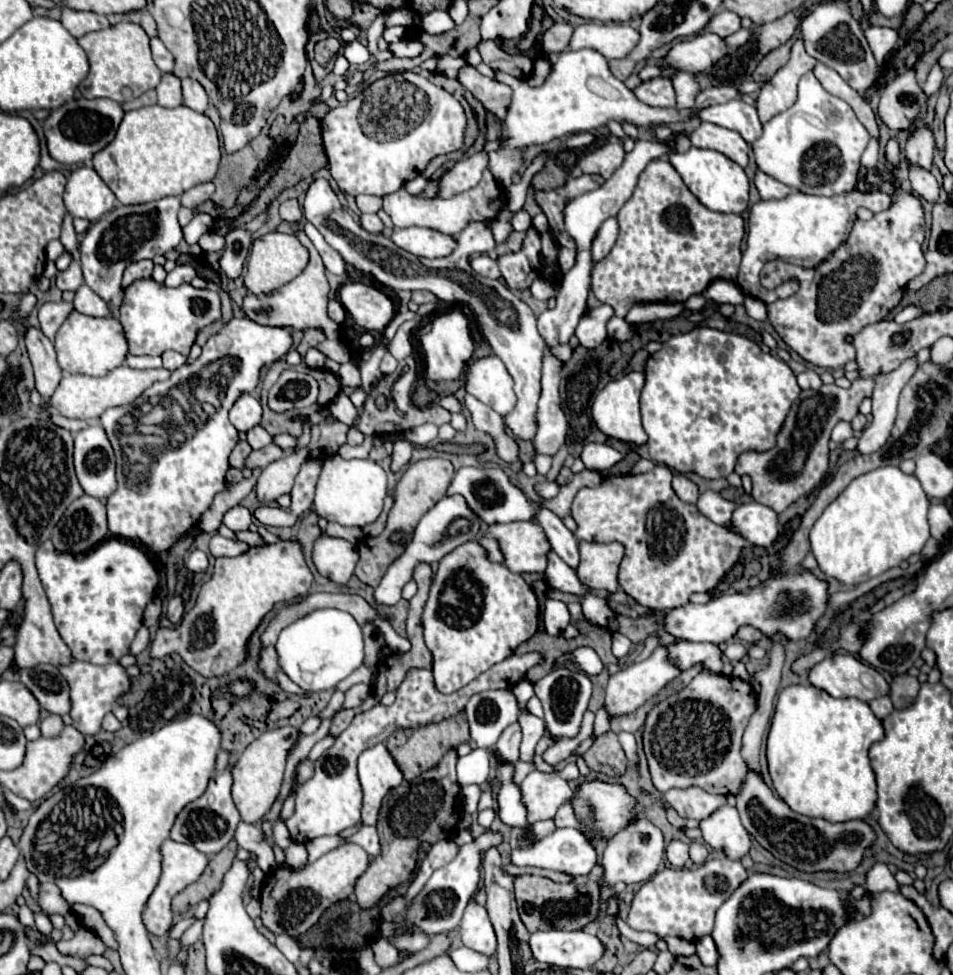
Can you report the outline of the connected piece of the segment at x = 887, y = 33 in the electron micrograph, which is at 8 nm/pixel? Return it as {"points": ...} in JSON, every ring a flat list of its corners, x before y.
{"points":[[866,28,864,31,866,40,872,48,872,54,876,58,878,64,882,64,892,52,894,52,894,46,898,42,898,32,892,30,892,28]]}

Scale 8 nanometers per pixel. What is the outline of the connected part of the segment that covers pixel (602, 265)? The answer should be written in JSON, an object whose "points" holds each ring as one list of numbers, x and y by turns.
{"points":[[652,160,644,172,640,174,638,178,638,184,636,184,636,190,632,194,632,198,620,208,618,212,618,222,620,222,620,236,614,244,614,248,610,250,608,256,604,256,600,262,594,264,594,270,592,270,592,292,594,296,602,302,602,304,608,304,614,308,614,314,618,318,624,318,628,314,628,310,636,304,646,304,646,302,686,302,690,296,694,294,702,294,708,284,716,278,724,278,724,280,736,280,738,276,738,266,740,266,740,244,742,244,742,236,744,236,744,222,740,216,736,214,722,214,722,212,712,212,708,210,706,206,702,206,696,196,686,188,686,184,682,182,682,178,678,176,678,172,674,172,672,164,668,160]]}

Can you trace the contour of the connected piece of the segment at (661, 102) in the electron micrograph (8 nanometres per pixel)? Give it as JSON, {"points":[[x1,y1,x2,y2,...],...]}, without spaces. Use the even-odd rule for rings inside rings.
{"points":[[652,78,648,82,642,82,638,88,634,88,634,94,638,96,638,100,650,106,658,108,676,106,676,94,670,78]]}

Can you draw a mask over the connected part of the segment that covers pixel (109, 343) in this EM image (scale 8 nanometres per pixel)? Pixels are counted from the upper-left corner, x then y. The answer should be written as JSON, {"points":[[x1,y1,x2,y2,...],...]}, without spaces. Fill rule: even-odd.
{"points":[[76,310,56,332,54,348,58,364,64,372,88,374,88,376,106,376,106,372,124,364,128,354,126,338,122,336,122,324,118,324,116,318,92,318]]}

